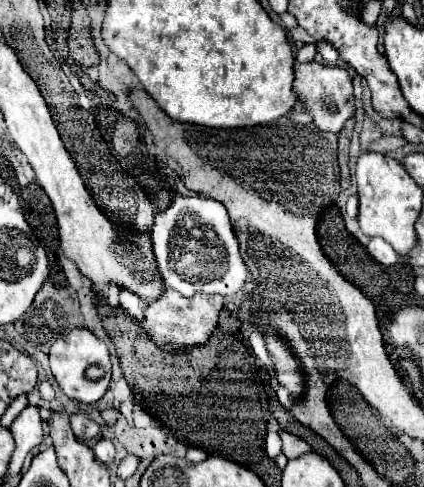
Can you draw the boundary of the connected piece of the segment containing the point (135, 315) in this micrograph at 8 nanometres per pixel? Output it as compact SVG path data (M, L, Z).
M120 291L120 307L122 307L136 323L142 325L146 303L144 303L138 295L132 295L132 293L128 293L128 291Z

